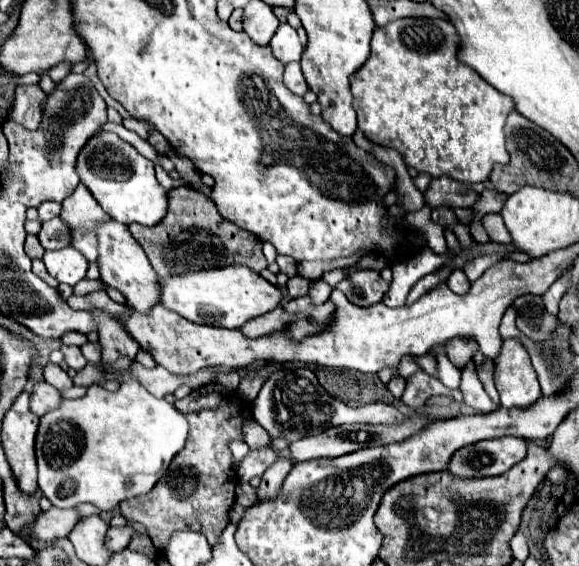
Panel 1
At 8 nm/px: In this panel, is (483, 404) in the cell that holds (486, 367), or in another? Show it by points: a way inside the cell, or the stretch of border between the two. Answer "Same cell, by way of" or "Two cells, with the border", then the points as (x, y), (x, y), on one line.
Two cells, with the border (475, 364), (474, 367), (478, 379), (482, 382), (482, 385), (484, 386), (486, 393), (490, 396), (490, 399), (493, 399), (497, 404), (499, 404)

